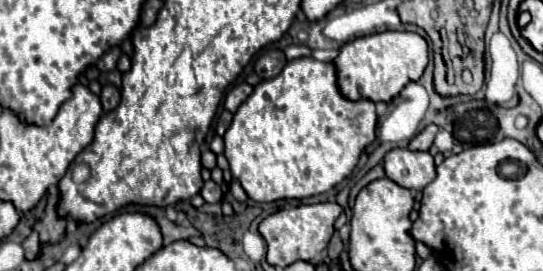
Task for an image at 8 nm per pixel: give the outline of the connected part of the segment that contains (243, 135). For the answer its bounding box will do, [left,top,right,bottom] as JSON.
[224,58,378,202]

